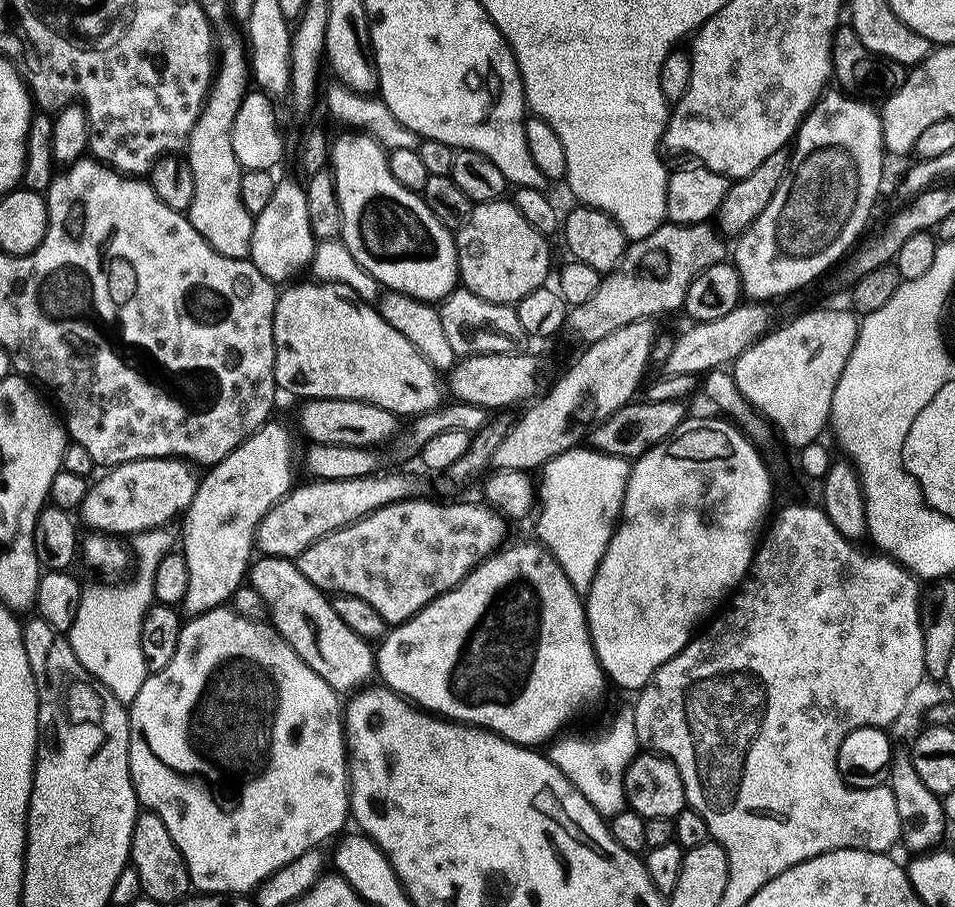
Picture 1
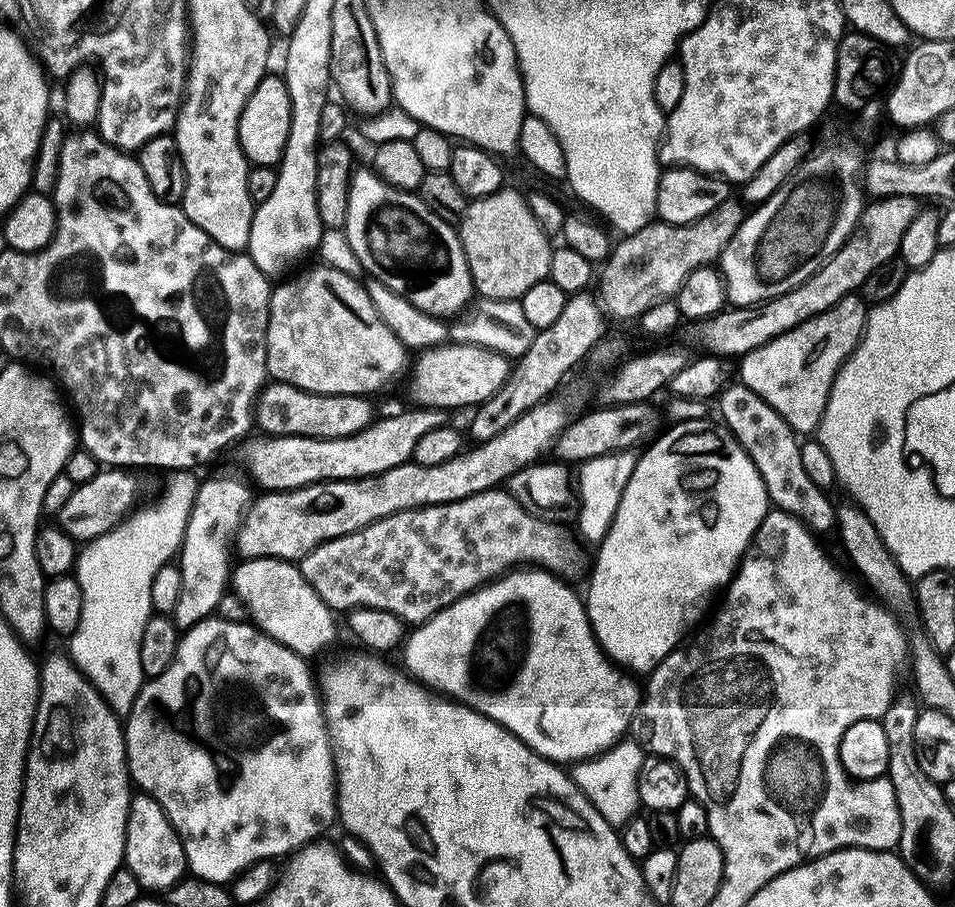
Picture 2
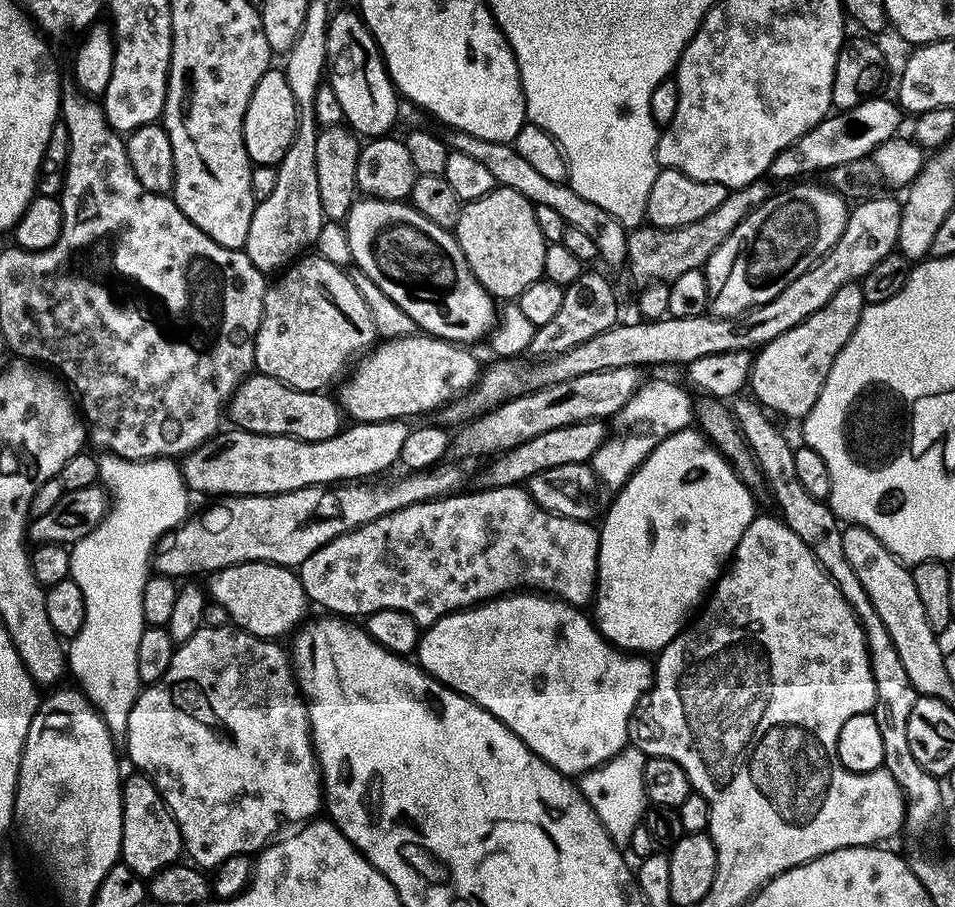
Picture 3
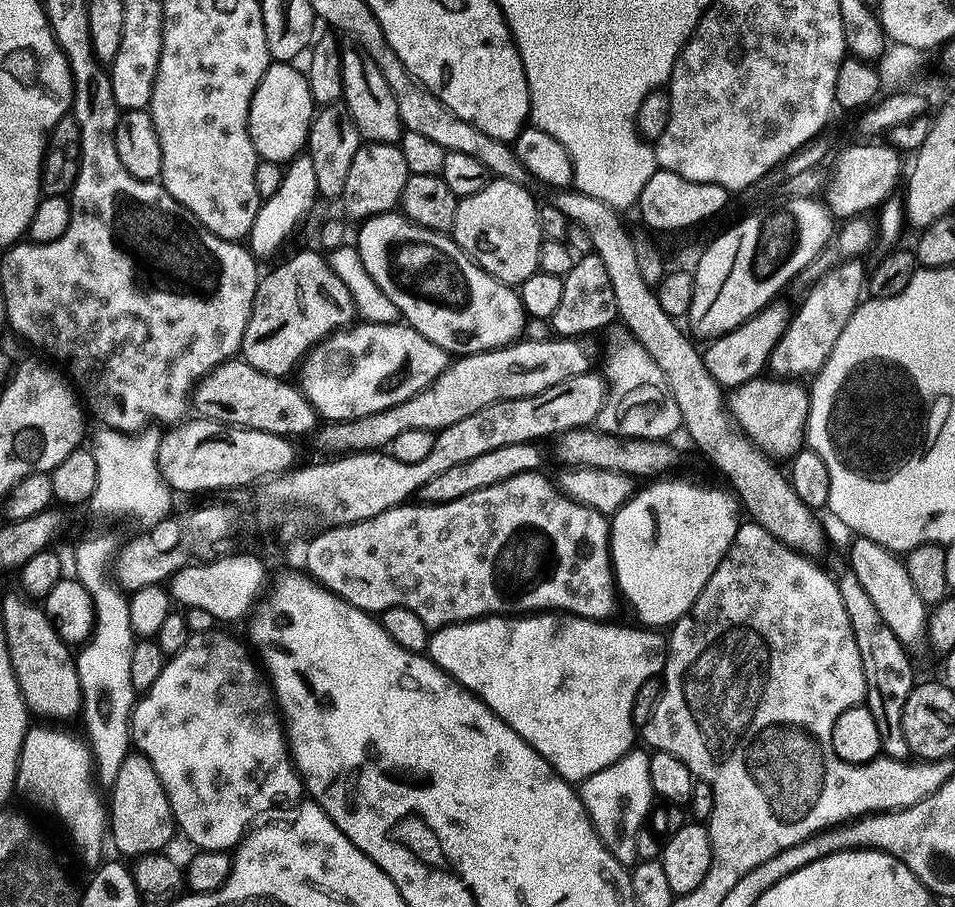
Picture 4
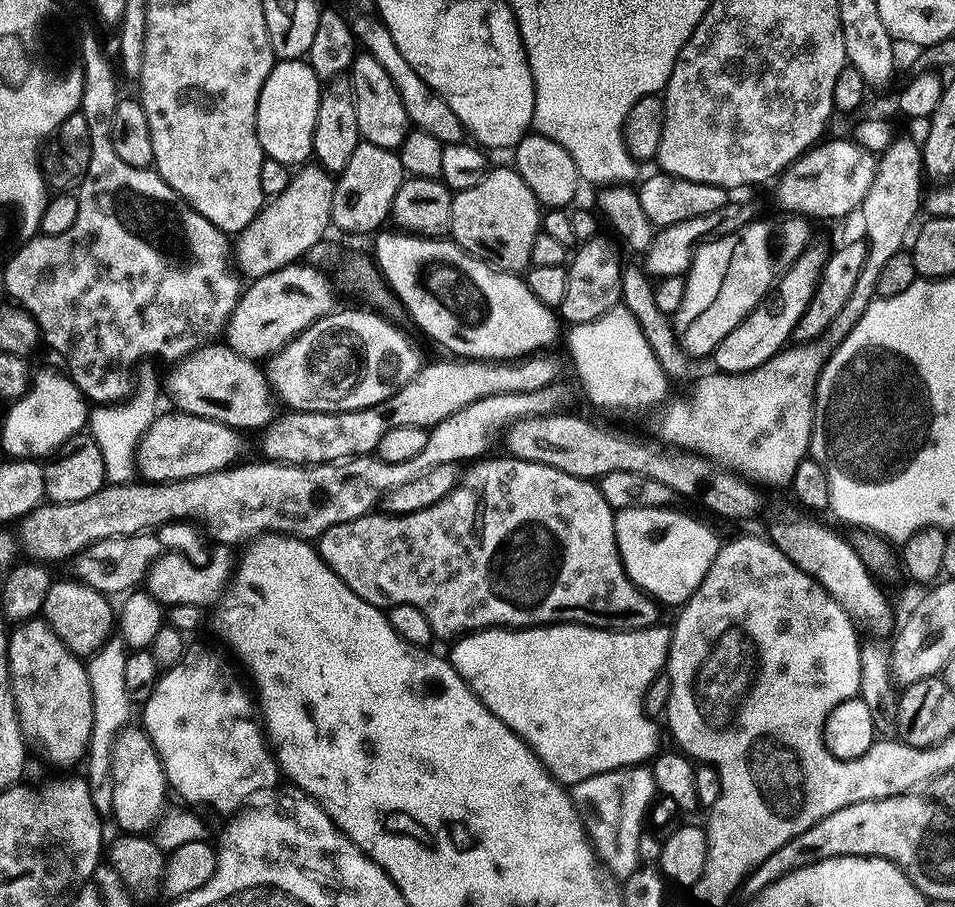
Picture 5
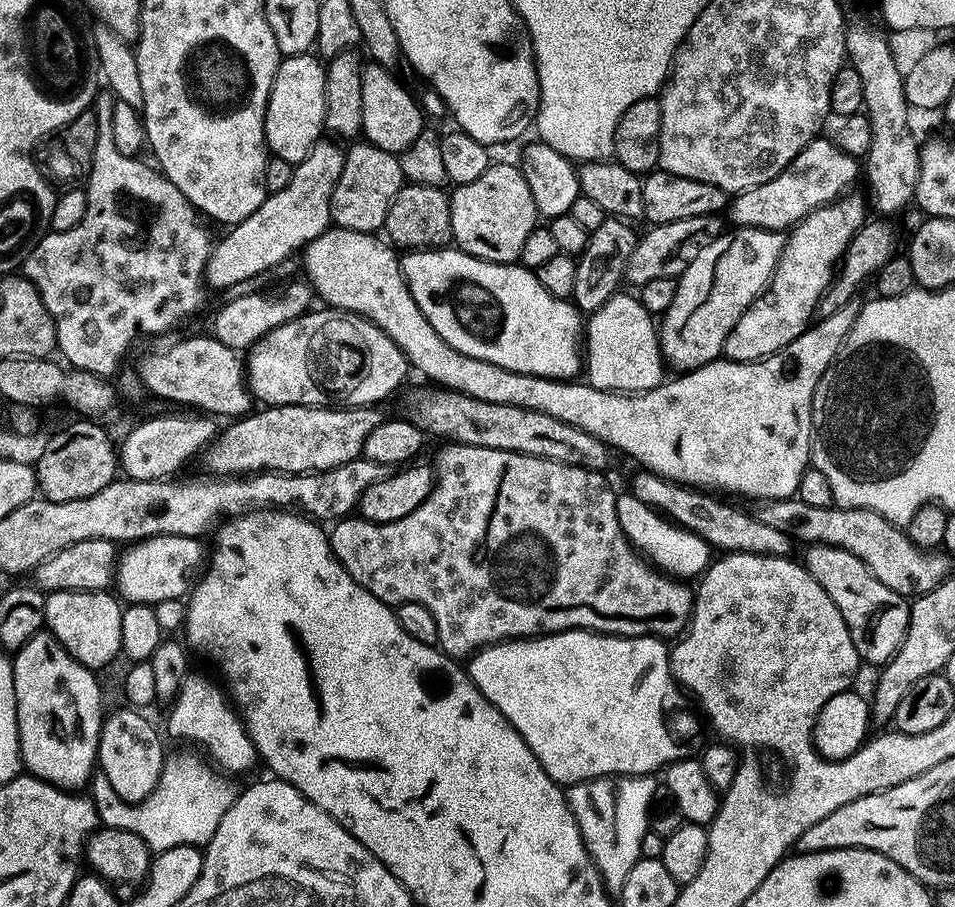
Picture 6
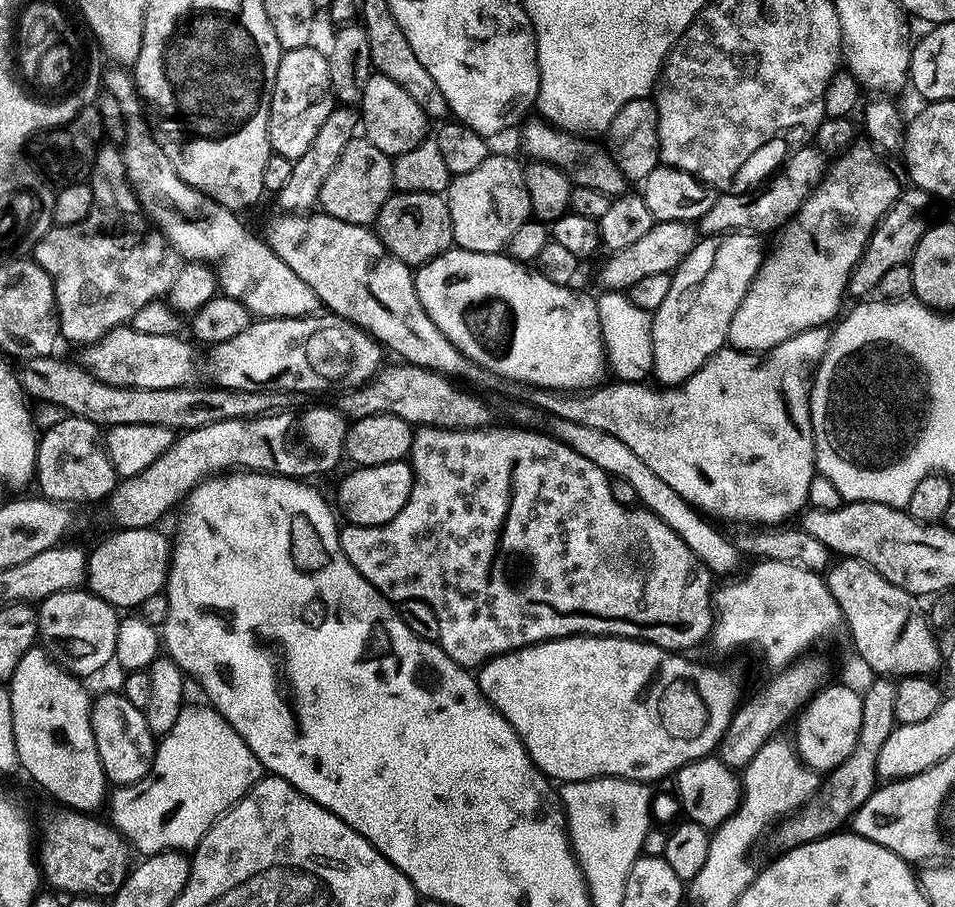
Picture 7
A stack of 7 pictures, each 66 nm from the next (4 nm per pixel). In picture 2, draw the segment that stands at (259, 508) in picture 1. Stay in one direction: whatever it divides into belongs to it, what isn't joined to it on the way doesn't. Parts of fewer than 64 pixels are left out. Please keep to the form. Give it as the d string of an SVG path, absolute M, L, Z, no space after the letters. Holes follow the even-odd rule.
M220 476L199 485L192 508L187 534L178 558L182 588L180 598L172 615L180 632L193 629L204 620L211 619L217 612L231 585L234 562L230 554L234 548L237 532L244 523L244 517L254 502L253 489L245 480L234 476Z

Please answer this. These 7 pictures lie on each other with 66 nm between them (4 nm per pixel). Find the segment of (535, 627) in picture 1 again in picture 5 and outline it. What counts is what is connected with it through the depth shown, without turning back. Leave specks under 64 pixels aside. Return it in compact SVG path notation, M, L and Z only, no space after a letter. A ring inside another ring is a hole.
M553 624L546 628L488 628L485 632L474 632L471 636L461 636L459 640L455 641L451 645L452 653L450 653L450 659L454 670L458 670L458 674L462 677L464 681L471 686L473 694L477 696L486 707L488 707L497 718L501 720L506 726L510 726L510 730L517 732L519 736L530 745L532 751L535 752L537 758L543 762L545 768L548 772L555 778L559 780L561 784L565 786L575 786L586 782L586 778L598 778L598 774L610 774L614 770L622 770L623 768L638 768L647 765L649 762L656 759L658 753L661 751L662 745L660 745L660 732L662 736L662 728L655 724L650 717L644 713L644 699L648 696L648 691L652 688L652 683L655 682L659 676L663 677L665 675L668 666L668 655L672 649L672 628L666 626L657 626L654 628L643 628L641 632L610 632L602 628L587 628L581 624Z

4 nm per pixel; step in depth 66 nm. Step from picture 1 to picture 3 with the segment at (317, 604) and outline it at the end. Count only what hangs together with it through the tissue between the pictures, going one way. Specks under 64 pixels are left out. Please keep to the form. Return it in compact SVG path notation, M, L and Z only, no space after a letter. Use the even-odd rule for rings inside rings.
M239 564L215 573L211 580L211 599L224 607L225 614L232 619L229 621L241 632L276 642L281 639L279 636L291 637L305 623L310 601L299 575L291 568L280 568L276 564Z

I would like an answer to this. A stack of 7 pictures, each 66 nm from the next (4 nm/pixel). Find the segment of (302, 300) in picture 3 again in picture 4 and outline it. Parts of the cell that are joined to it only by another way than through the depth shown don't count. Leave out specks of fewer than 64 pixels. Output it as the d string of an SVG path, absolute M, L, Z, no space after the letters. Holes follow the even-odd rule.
M319 251L300 252L280 264L260 281L250 324L242 349L244 363L270 374L288 378L299 369L303 359L333 332L351 328L358 315L350 290Z

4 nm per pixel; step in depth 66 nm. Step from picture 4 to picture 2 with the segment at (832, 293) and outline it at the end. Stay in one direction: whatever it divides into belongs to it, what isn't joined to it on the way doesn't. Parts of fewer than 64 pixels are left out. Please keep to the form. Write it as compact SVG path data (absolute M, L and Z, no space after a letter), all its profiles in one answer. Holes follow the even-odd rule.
M859 295L847 296L838 306L826 310L826 314L810 318L798 330L790 330L790 334L782 334L782 338L743 357L739 361L739 383L754 390L762 402L770 402L801 437L819 433L834 382L842 366L864 341L869 315L869 305Z

